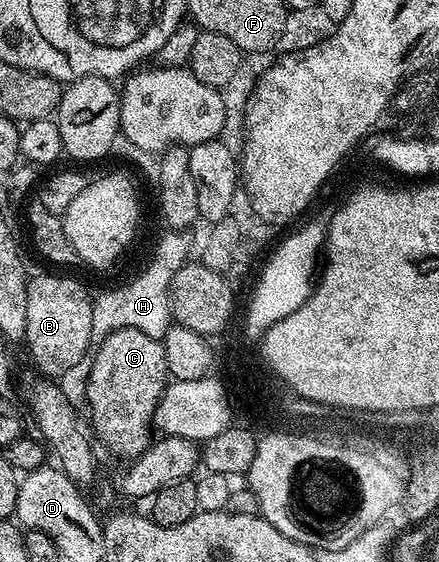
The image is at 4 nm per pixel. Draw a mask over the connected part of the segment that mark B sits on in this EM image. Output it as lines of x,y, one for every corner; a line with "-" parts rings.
37,275
27,282
27,329
23,340
24,346
29,346
29,355
45,377
59,377
71,369
71,365
79,365
79,361
87,358
93,343
91,333
91,313
93,301
91,291
88,291
77,279
69,275

